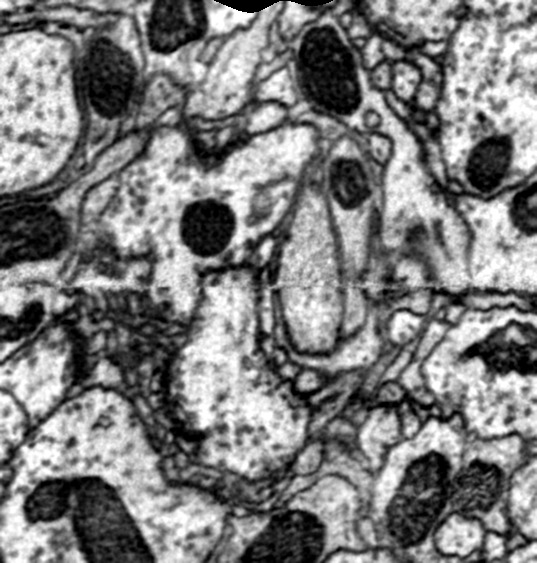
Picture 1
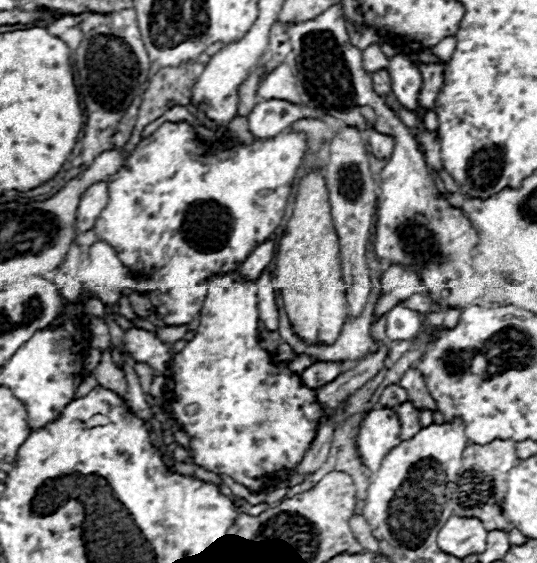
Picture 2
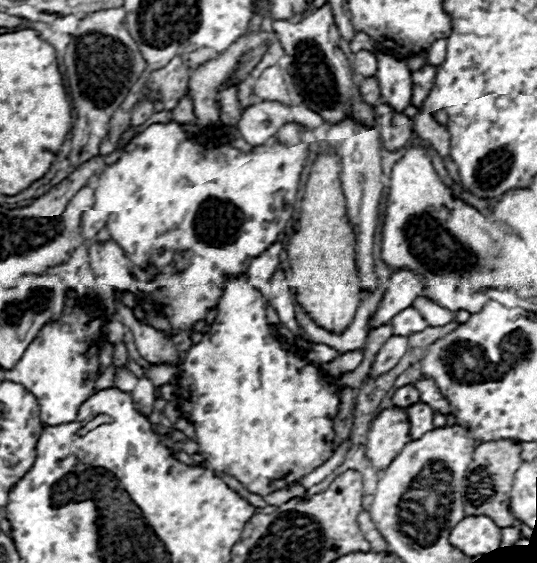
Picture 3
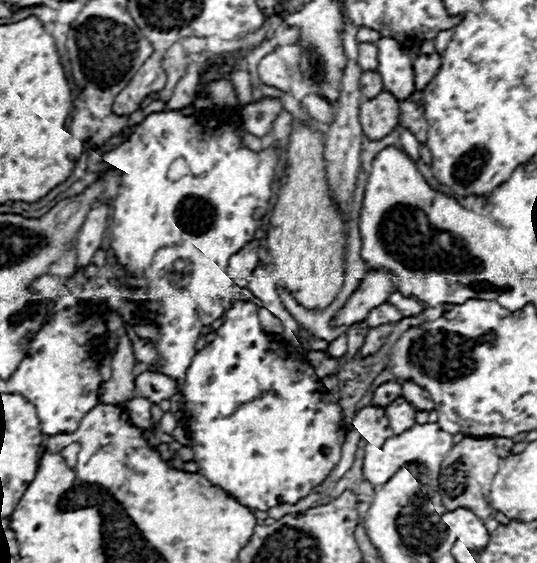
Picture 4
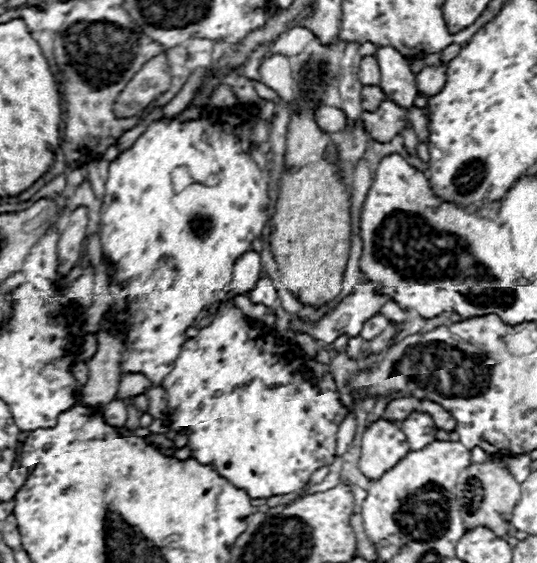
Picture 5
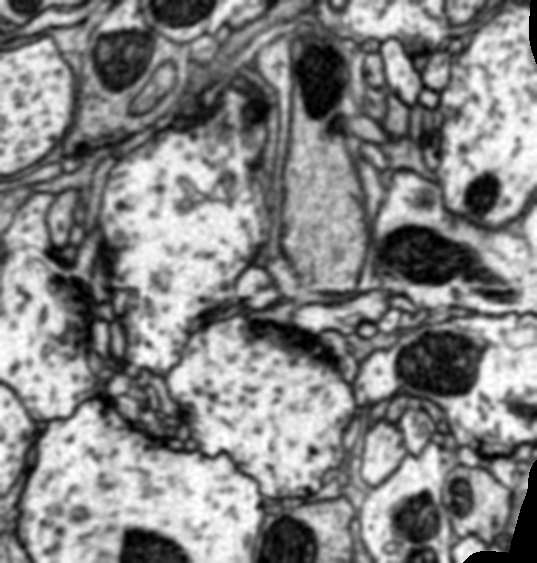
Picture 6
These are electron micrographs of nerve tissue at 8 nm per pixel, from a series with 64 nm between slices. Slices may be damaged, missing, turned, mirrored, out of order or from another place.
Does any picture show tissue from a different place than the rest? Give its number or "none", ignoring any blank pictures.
none

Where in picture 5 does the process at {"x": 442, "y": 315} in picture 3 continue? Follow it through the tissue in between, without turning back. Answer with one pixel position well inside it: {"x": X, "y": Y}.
{"x": 391, "y": 311}

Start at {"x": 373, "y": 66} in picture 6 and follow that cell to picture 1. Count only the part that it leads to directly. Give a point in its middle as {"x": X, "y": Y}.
{"x": 372, "y": 54}

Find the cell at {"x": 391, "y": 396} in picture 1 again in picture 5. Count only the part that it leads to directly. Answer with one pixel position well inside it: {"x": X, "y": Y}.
{"x": 400, "y": 409}

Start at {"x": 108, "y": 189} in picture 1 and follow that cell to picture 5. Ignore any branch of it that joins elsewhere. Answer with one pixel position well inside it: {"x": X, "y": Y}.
{"x": 70, "y": 241}

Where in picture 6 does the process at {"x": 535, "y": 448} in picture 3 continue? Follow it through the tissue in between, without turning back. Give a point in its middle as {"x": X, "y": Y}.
{"x": 506, "y": 471}

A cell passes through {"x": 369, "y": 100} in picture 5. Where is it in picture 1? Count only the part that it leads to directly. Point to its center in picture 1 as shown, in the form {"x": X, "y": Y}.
{"x": 381, "y": 77}

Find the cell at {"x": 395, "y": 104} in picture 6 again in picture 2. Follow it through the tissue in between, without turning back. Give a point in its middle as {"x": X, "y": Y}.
{"x": 382, "y": 145}

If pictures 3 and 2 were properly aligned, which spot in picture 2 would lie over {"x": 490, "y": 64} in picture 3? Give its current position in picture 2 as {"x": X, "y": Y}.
{"x": 501, "y": 62}

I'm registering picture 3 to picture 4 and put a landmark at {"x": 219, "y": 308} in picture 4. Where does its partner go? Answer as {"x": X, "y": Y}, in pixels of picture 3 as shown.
{"x": 220, "y": 296}

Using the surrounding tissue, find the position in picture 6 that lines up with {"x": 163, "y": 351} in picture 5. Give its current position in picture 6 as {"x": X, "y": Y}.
{"x": 163, "y": 350}

